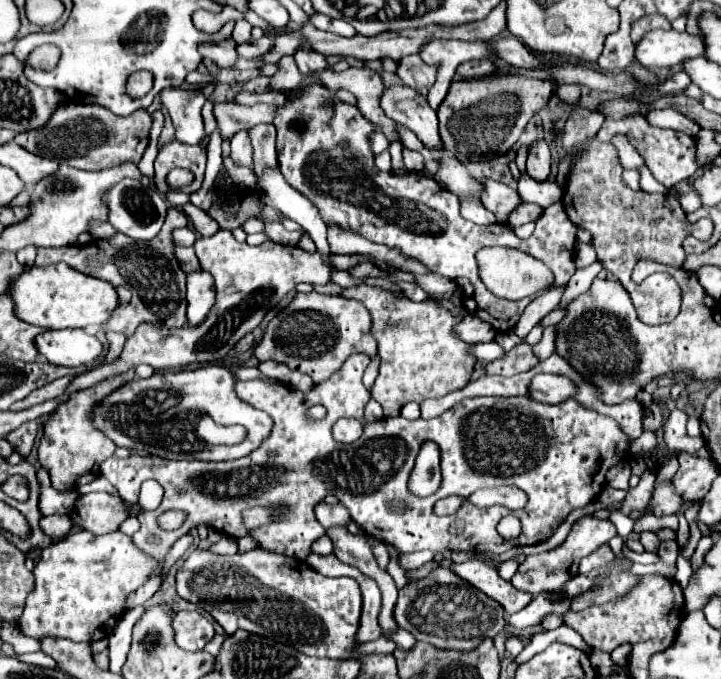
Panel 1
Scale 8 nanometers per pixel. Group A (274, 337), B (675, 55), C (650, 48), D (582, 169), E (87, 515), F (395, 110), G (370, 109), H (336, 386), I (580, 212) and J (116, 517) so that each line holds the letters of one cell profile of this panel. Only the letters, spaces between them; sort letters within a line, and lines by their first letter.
A
B C
D I
E J
F
G
H

